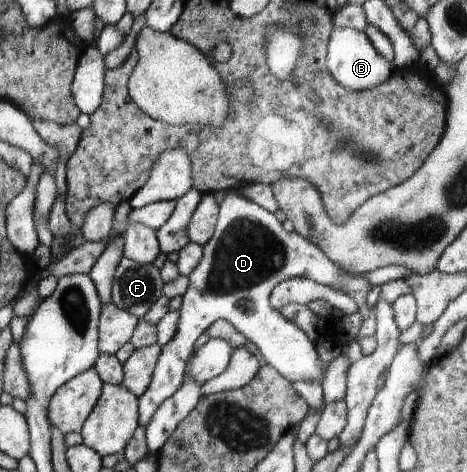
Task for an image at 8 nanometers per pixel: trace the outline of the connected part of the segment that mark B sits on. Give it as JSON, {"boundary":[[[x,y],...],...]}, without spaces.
{"boundary":[[[335,27],[328,42],[326,69],[343,88],[359,92],[383,84],[393,74],[395,66],[373,48],[364,32]]]}

